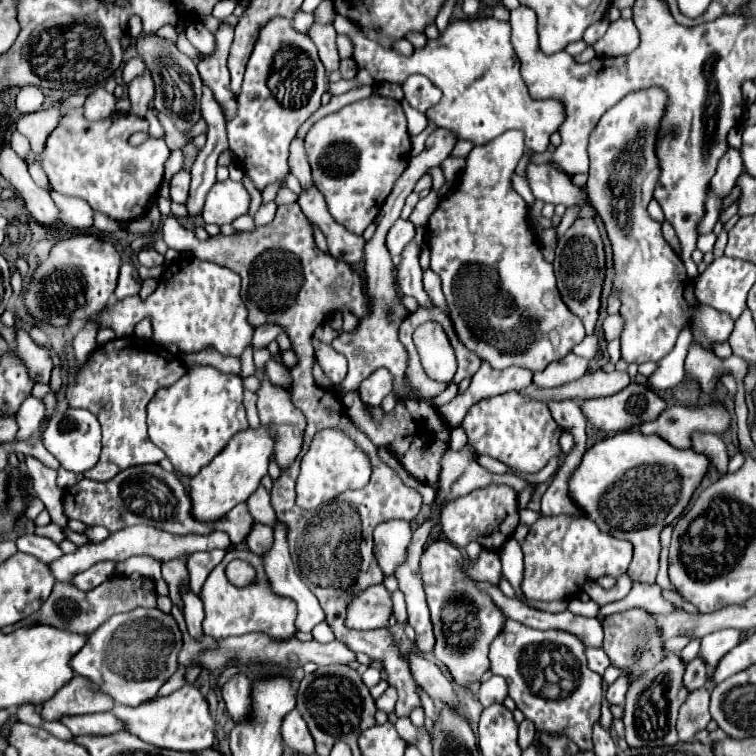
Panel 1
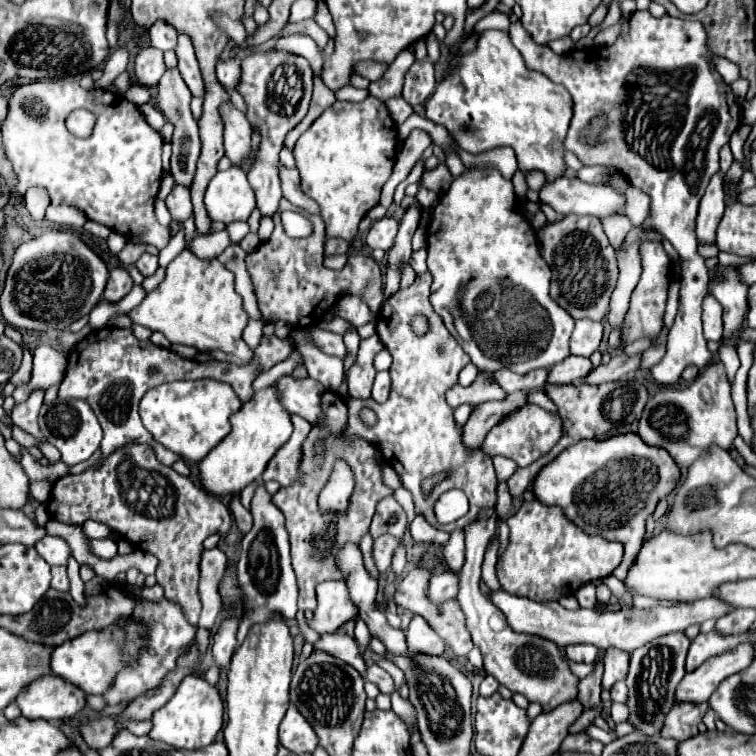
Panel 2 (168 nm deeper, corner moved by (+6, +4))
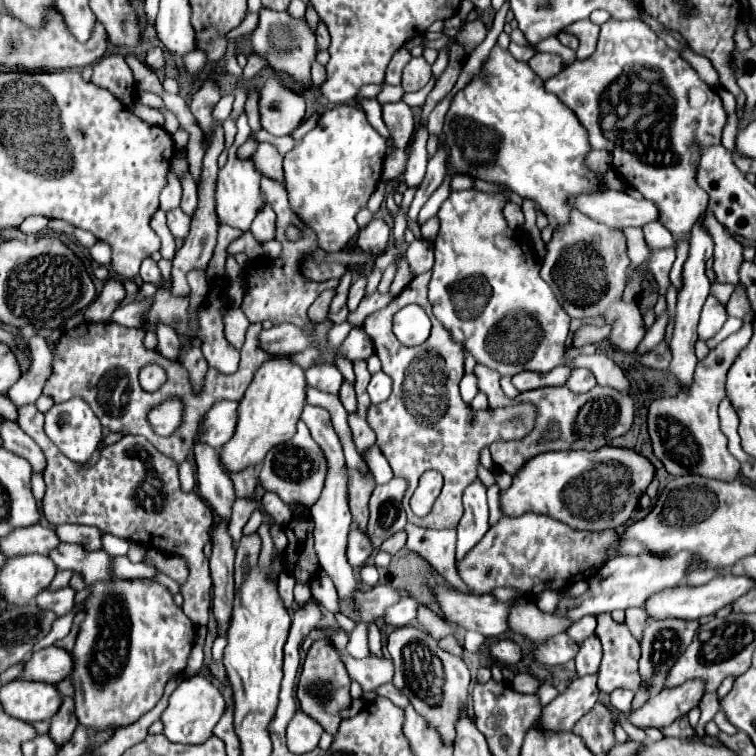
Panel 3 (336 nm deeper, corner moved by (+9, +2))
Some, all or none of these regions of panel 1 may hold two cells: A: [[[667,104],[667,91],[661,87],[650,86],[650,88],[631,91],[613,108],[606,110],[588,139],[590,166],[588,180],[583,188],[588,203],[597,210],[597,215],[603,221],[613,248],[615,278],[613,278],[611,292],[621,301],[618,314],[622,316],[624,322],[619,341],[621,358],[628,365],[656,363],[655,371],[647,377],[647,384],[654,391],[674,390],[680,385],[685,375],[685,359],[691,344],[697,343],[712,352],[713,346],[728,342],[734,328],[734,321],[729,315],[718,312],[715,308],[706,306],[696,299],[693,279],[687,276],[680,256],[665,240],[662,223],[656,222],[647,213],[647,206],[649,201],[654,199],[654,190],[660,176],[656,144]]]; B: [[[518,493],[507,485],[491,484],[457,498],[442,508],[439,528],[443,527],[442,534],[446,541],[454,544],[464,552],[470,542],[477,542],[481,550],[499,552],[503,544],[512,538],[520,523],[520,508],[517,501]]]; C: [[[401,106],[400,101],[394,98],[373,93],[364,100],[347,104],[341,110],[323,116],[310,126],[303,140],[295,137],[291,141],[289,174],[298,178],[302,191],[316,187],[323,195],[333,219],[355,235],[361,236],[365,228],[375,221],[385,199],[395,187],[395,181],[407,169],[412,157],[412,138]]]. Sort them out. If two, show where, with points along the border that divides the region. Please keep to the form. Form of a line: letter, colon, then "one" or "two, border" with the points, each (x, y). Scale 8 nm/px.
A: two, border (694, 342), (691, 332), (684, 328), (679, 333), (674, 346), (655, 362)
B: one
C: two, border (303, 140), (303, 148), (311, 170), (311, 179), (314, 186)

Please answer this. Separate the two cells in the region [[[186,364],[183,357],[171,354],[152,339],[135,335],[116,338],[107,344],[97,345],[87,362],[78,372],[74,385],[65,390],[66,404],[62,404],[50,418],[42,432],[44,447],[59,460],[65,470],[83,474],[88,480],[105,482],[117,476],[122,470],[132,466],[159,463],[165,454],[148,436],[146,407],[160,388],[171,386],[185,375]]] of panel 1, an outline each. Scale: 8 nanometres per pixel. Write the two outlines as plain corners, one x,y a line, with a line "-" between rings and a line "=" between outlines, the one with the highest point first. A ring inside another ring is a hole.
131,335
97,345
79,370
76,383
65,390
67,406
89,410
102,428
100,460
83,473
84,478
105,482
132,466
159,463
166,458
148,436
146,407
160,388
177,382
185,371
183,357
171,354
152,339
=
64,403
50,419
47,428
42,432
42,441
44,447
59,460
61,467
77,474
83,474
95,467
100,460
102,448
102,428
97,417
89,410
68,407

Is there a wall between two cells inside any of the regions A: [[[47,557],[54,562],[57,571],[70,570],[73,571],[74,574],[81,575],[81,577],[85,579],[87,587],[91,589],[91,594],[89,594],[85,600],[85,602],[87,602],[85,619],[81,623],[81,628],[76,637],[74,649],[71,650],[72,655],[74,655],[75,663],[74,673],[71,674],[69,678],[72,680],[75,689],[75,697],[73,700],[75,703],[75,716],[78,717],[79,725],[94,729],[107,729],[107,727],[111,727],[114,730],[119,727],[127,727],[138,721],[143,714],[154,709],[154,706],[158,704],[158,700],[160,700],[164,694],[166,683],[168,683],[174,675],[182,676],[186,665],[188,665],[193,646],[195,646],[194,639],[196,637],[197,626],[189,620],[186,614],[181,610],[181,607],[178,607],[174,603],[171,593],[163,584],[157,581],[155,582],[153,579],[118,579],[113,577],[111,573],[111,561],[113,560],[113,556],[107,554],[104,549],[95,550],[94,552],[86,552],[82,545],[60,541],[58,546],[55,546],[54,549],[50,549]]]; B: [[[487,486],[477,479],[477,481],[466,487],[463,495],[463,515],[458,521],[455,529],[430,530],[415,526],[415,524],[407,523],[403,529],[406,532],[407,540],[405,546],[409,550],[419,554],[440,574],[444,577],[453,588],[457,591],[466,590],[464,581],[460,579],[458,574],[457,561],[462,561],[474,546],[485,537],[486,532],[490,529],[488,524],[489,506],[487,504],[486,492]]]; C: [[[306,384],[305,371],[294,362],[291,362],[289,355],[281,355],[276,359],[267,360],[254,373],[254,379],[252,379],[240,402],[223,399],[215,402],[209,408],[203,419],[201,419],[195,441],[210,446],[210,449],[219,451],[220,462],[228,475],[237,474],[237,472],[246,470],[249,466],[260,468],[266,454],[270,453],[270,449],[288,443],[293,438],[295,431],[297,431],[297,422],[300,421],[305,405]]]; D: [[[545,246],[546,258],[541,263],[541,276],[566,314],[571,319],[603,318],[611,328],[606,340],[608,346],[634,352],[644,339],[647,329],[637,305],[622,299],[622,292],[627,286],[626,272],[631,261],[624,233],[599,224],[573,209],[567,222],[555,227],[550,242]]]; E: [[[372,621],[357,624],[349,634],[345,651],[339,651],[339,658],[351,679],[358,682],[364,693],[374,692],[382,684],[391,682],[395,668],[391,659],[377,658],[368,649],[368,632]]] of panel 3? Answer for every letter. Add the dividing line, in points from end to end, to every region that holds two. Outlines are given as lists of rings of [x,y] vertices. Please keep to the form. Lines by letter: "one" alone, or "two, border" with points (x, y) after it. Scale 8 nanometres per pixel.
A: one
B: two, border (455, 528), (456, 545), (454, 558), (456, 561)
C: two, border (239, 402), (236, 409), (236, 423), (233, 433), (219, 450)
D: one
E: two, border (344, 651), (358, 658), (370, 655)

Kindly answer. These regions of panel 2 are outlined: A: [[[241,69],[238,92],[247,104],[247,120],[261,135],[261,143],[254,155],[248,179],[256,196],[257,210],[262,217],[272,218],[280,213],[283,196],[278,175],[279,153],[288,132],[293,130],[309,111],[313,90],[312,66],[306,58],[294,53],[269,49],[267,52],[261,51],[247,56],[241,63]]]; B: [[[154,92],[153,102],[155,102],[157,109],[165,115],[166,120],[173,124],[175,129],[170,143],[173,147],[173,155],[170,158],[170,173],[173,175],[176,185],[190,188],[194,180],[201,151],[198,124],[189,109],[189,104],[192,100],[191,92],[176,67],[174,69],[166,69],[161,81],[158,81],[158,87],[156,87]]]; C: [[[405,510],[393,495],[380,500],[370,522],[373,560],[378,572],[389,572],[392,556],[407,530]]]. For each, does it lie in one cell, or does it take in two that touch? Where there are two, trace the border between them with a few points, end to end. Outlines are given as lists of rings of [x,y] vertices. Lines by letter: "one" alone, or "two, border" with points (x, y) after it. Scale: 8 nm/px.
A: one
B: one
C: two, border (401, 537), (384, 533), (374, 541)

